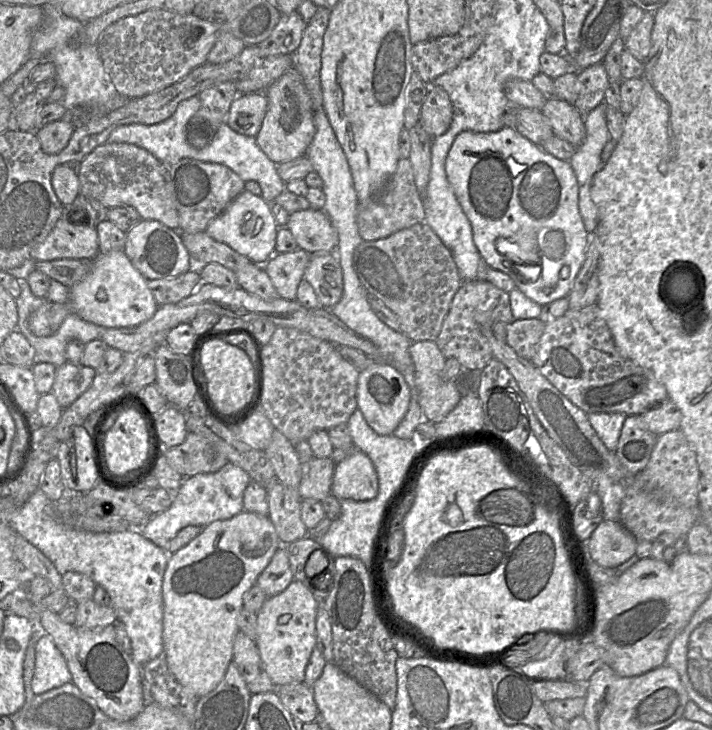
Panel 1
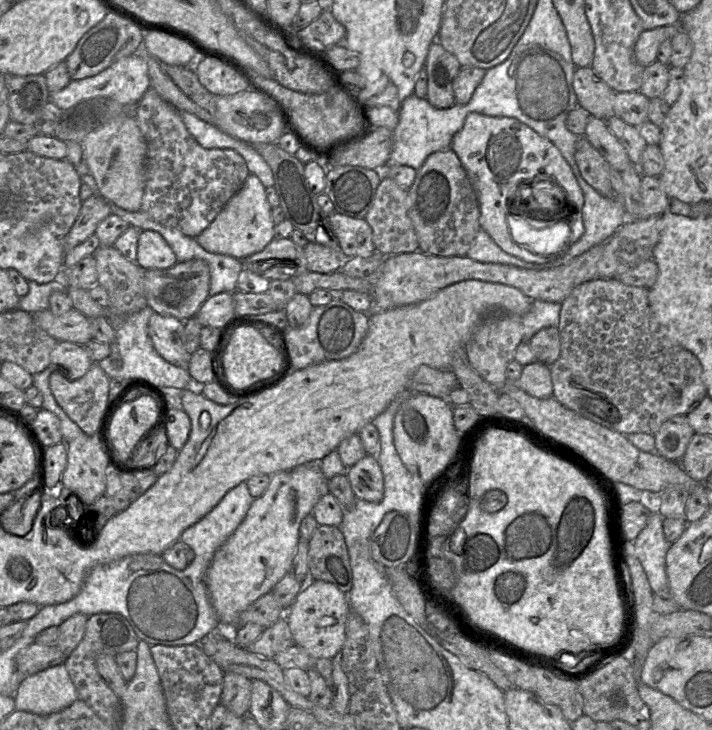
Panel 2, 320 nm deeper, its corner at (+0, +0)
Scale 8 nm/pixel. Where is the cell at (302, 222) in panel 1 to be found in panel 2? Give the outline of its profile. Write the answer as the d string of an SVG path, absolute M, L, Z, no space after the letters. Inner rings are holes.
M336 211L327 217L346 259L369 257L375 252L372 229L365 218L354 218Z

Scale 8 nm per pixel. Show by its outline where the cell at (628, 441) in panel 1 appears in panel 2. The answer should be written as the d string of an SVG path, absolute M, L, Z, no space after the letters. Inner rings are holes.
M686 414L673 416L654 435L655 453L670 461L680 461L694 434Z

